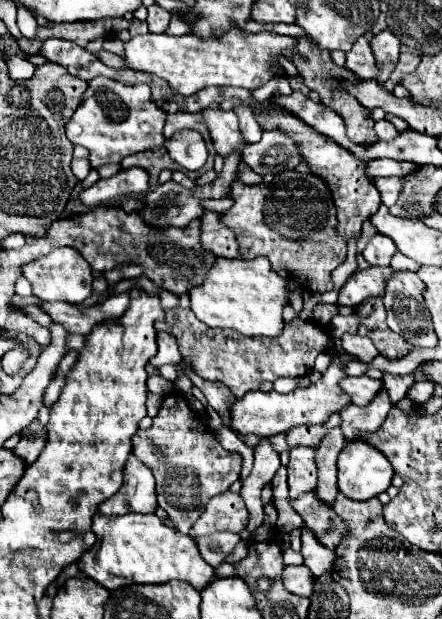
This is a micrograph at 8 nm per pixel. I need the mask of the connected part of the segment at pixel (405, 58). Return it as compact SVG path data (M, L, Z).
M402 53L402 55L400 55L400 61L398 61L398 65L396 65L396 69L394 69L394 73L392 73L390 79L384 83L386 91L392 93L392 89L398 85L398 81L402 79L402 75L404 75L404 73L408 75L412 69L416 69L418 63L420 63L420 55L416 55L416 53Z

